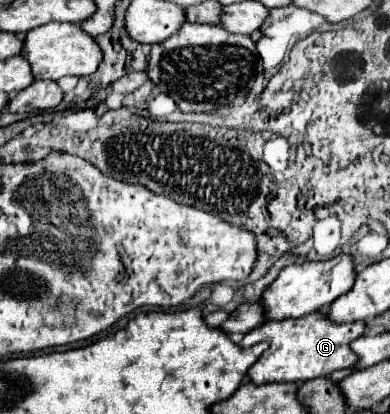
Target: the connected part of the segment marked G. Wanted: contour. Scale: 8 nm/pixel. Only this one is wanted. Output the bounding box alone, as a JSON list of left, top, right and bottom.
[240,312,366,384]

